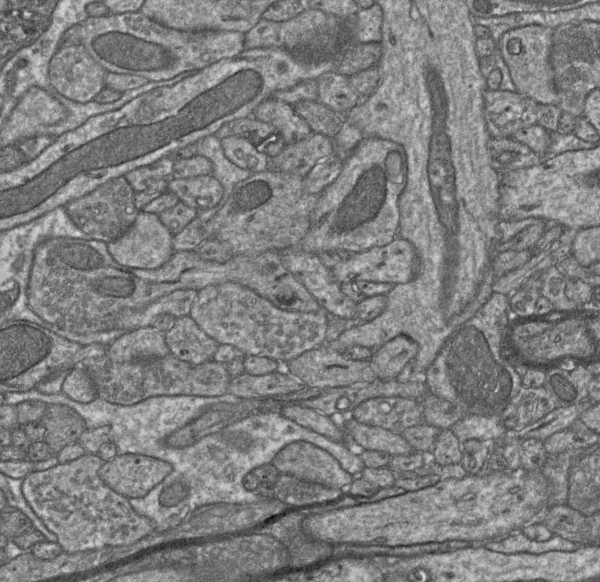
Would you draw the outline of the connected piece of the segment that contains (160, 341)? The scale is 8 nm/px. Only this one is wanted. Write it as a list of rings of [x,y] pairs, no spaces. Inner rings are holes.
[[[152,327],[128,331],[107,347],[106,355],[117,363],[162,358],[170,354],[165,333]]]

